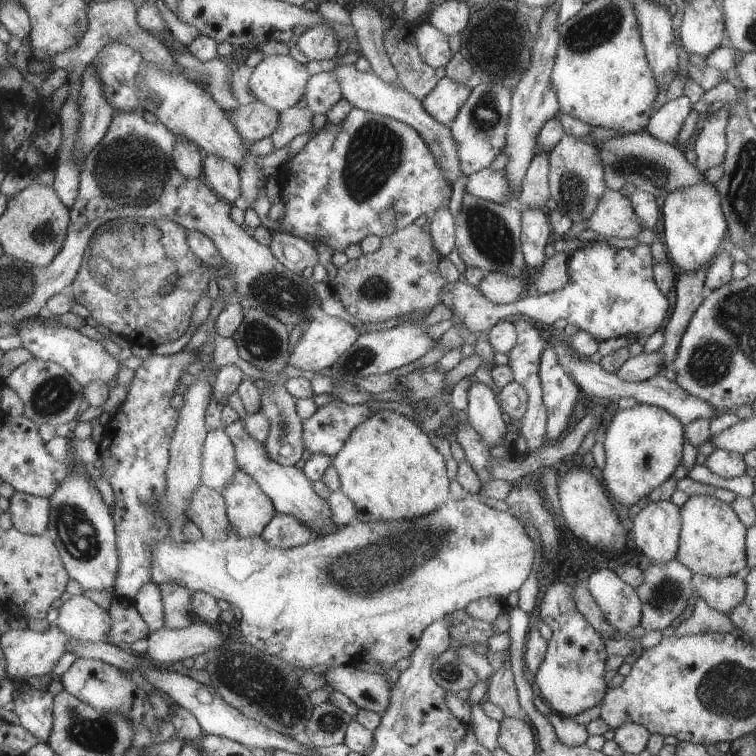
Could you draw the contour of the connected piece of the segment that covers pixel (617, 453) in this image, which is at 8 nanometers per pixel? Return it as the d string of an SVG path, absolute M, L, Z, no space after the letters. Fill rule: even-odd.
M636 403L629 409L615 409L606 428L607 432L603 441L606 466L600 477L613 502L617 500L621 504L631 507L672 476L674 469L682 463L685 428L678 418L662 407L648 403Z

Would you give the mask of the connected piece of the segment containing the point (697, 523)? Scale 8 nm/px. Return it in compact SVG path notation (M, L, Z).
M691 496L681 507L681 531L679 532L679 549L676 560L687 566L693 574L707 577L727 577L744 574L748 570L745 534L747 528L740 522L732 507L713 496Z

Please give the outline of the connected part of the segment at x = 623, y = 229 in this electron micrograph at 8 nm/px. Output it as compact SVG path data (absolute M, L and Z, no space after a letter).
M607 189L589 220L574 224L574 228L569 228L566 234L586 228L607 237L636 238L643 227L629 195L623 191Z

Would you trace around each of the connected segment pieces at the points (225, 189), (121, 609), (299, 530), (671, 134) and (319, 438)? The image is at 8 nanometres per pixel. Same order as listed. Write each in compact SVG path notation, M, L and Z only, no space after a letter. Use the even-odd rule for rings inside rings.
M206 155L203 159L202 178L220 198L229 203L241 196L238 167L226 161L225 158Z
M115 594L107 611L113 620L107 641L110 644L128 648L133 642L149 636L148 625L140 616L133 599Z
M276 513L262 531L261 537L269 547L286 550L305 545L315 539L313 534L309 527L303 525L297 518Z
M685 95L669 100L654 112L645 130L662 142L676 145L680 129L691 109L692 102Z
M334 399L328 405L318 407L314 414L302 421L302 440L304 448L311 454L321 454L334 458L348 440L349 434L366 419L375 413L367 403L349 405L340 399Z

